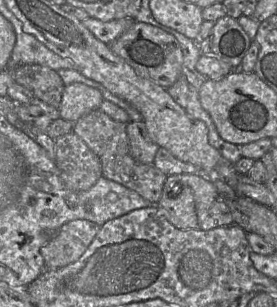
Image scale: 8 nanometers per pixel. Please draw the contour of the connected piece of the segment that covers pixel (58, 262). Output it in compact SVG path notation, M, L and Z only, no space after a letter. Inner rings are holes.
M86 219L71 220L62 225L41 248L45 269L59 269L80 259L99 228Z

